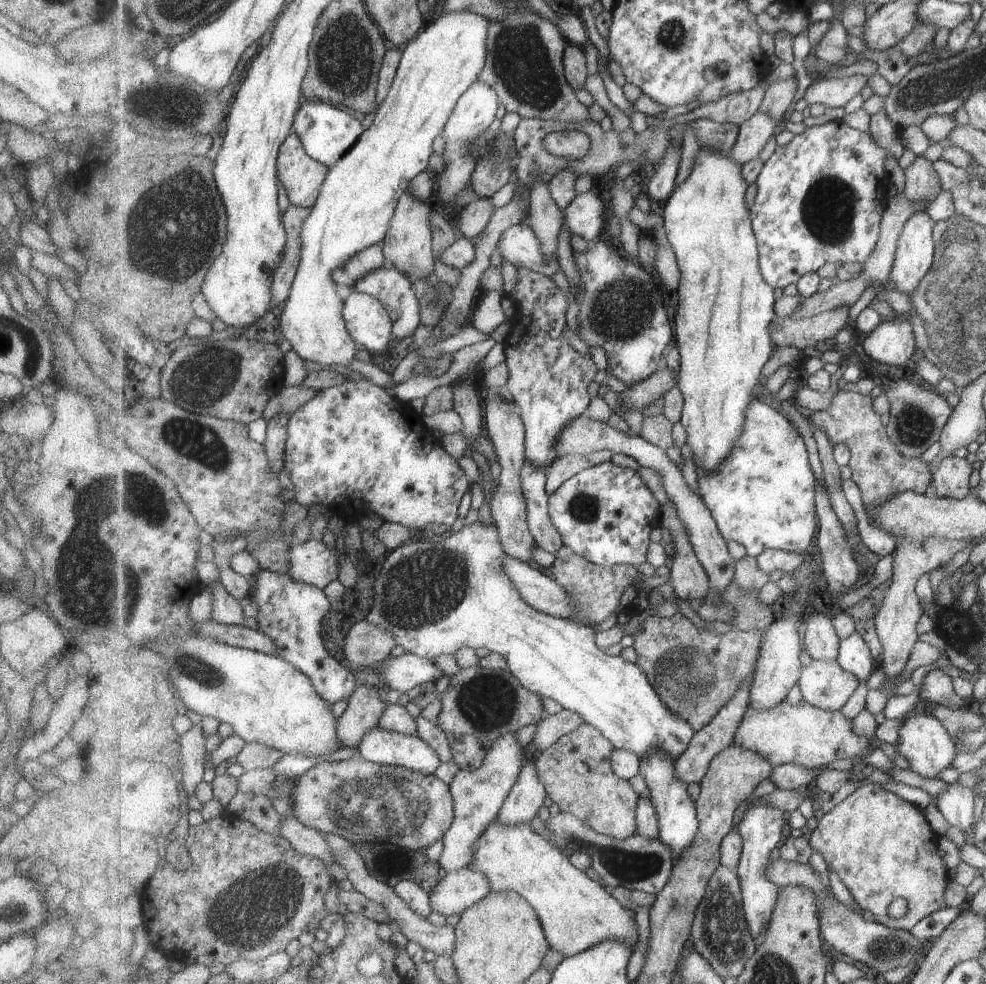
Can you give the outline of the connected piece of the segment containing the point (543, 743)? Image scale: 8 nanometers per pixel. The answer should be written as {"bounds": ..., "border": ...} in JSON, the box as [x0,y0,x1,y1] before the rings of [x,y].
{"bounds":[533,708,585,752],"border":[[[564,708],[559,714],[548,715],[538,724],[533,742],[542,752],[566,734],[579,730],[582,724],[585,724],[585,718],[581,714]]]}

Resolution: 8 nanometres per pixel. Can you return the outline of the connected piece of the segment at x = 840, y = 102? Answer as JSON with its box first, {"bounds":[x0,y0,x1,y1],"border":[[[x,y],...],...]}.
{"bounds":[804,75,869,107],"border":[[[851,75],[837,78],[820,77],[808,86],[804,100],[808,105],[823,104],[826,107],[844,107],[855,98],[863,95],[868,88],[869,77]]]}

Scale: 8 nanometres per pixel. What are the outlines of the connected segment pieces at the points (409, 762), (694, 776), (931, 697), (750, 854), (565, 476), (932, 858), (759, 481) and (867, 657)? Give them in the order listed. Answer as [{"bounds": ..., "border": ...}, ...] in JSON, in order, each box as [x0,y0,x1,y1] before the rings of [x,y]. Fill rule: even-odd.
[{"bounds":[357,725,442,774],"border":[[[380,725],[371,728],[363,736],[357,749],[363,760],[401,766],[423,774],[433,774],[442,762],[436,749],[421,737],[387,730]]]},{"bounds":[675,682,752,785],"border":[[[743,682],[743,684],[735,692],[733,700],[729,700],[729,704],[725,704],[725,708],[713,718],[713,722],[700,731],[696,731],[696,735],[693,737],[688,750],[677,759],[675,772],[677,772],[677,778],[681,782],[685,782],[687,785],[693,784],[693,782],[700,783],[708,775],[713,759],[735,741],[737,730],[739,730],[741,722],[751,704],[750,691],[752,684],[749,684],[749,682]]]},{"bounds":[920,669,965,710],"border":[[[942,669],[927,673],[921,685],[923,688],[920,690],[920,695],[923,700],[937,702],[951,710],[965,710],[963,697],[956,691],[954,679],[945,674]]]},{"bounds":[736,802,785,941],"border":[[[755,802],[750,804],[751,808],[743,815],[743,822],[736,827],[743,836],[743,854],[736,868],[742,884],[743,902],[746,918],[749,922],[749,928],[753,932],[755,939],[760,941],[759,934],[765,930],[773,916],[777,898],[781,894],[781,887],[773,884],[771,880],[767,880],[767,864],[769,864],[769,856],[773,852],[773,848],[779,846],[781,838],[783,838],[783,826],[785,826],[785,810],[769,806],[765,802]]]},{"bounds":[546,450,613,494],"border":[[[609,450],[592,452],[587,454],[587,456],[568,454],[567,456],[557,458],[547,469],[546,488],[549,494],[553,494],[567,480],[577,476],[583,470],[609,462],[611,458],[613,458],[613,452],[609,452]]]},{"bounds":[810,783,949,931],"border":[[[879,783],[861,785],[849,798],[836,804],[822,816],[815,830],[810,833],[810,843],[817,850],[830,870],[836,870],[843,884],[849,888],[858,906],[871,912],[874,920],[897,930],[910,931],[926,916],[949,907],[947,892],[947,868],[939,854],[939,836],[929,826],[925,813],[915,804],[898,794],[885,790]],[[897,898],[907,898],[909,914],[895,920],[889,916],[889,908]]]},{"bounds":[694,399,819,556],"border":[[[754,399],[745,412],[743,434],[737,440],[731,456],[713,472],[694,460],[698,477],[699,496],[709,506],[721,534],[728,540],[741,544],[747,554],[759,556],[767,549],[781,549],[787,552],[803,553],[813,542],[819,530],[817,516],[817,477],[813,472],[807,446],[797,428],[781,414],[769,406]]]},{"bounds":[837,631,879,682],"border":[[[857,631],[841,640],[837,660],[845,670],[857,676],[859,682],[865,682],[879,668],[877,660],[873,658],[871,646]]]}]

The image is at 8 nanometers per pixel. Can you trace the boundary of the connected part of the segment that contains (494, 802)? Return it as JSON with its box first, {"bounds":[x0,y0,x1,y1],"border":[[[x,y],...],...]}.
{"bounds":[439,732,524,872],"border":[[[516,732],[502,736],[496,740],[488,757],[484,760],[483,766],[474,771],[460,769],[450,783],[451,792],[456,808],[456,819],[452,827],[445,833],[445,850],[439,860],[441,866],[447,872],[455,872],[462,868],[469,867],[475,858],[475,844],[484,835],[488,826],[495,821],[505,800],[517,779],[524,770],[523,748],[517,741]]]}

